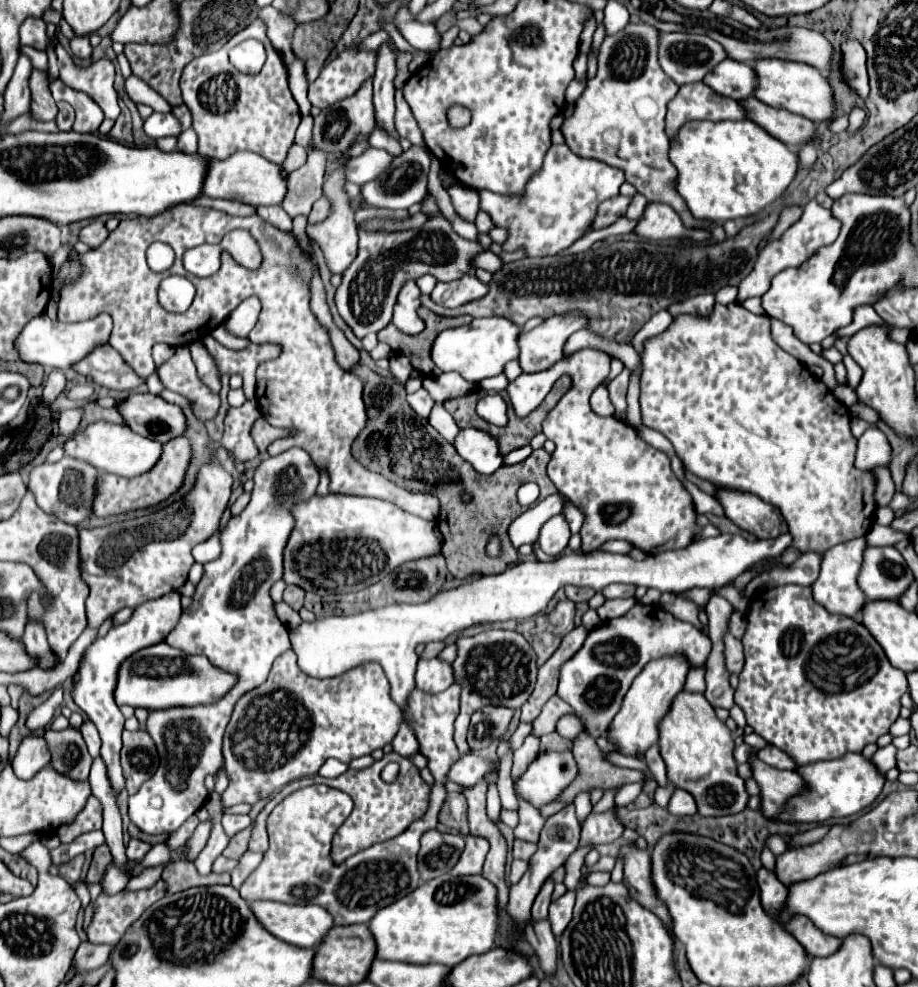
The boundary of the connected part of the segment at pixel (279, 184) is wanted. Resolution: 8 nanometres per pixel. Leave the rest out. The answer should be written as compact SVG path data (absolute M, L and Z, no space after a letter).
M239 152L223 162L211 160L211 170L207 174L207 196L239 200L243 204L281 204L285 194L287 176L283 176L283 166L259 158L259 154Z

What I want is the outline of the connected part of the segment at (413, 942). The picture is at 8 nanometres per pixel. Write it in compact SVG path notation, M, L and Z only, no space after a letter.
M441 874L439 878L421 884L399 902L379 910L369 924L369 930L375 934L377 958L381 960L399 960L411 964L439 962L457 966L469 956L485 954L497 948L497 888L483 874Z

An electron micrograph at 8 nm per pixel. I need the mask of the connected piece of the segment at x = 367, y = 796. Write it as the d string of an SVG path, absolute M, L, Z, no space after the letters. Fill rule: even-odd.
M389 752L379 762L373 762L373 766L369 766L365 770L351 770L349 768L345 774L341 774L337 778L309 776L309 778L301 778L301 780L295 780L295 782L287 784L279 794L275 794L271 798L271 802L255 818L255 826L251 830L251 838L249 838L249 848L247 850L251 850L251 852L265 852L269 848L269 844L267 844L267 830L265 830L265 818L275 808L275 804L279 804L285 796L289 796L291 792L295 792L299 788L311 786L311 784L327 784L331 788L343 790L355 802L355 808L353 808L351 816L341 824L341 828L333 836L333 860L335 862L343 862L347 856L353 856L359 850L369 848L371 844L385 842L385 840L391 840L391 838L399 836L401 832L405 832L411 826L411 822L415 822L415 820L419 820L419 818L423 818L427 814L429 800L431 800L431 786L421 778L419 768L411 760L407 760L407 758L403 758L403 756L395 754L395 752ZM393 760L401 766L401 772L399 772L399 778L393 784L387 784L387 782L381 780L379 774L381 774L383 766L387 762L393 762Z

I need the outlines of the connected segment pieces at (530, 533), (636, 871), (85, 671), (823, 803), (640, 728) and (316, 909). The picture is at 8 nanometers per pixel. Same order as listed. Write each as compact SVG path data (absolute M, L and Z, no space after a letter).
M553 494L545 500L541 500L539 504L535 504L533 508L525 510L511 526L509 526L509 536L515 548L519 548L521 544L535 544L539 530L543 526L543 522L547 522L547 518L559 514L563 510L563 502L559 494Z
M625 846L619 856L623 856L623 860L625 860L623 882L627 884L631 898L635 898L641 906L651 910L655 916L659 916L663 920L663 924L667 926L673 942L677 942L677 938L673 934L673 926L671 926L671 916L667 912L669 908L667 908L667 904L663 904L663 900L659 900L655 886L653 886L649 850L637 850L633 846Z
M171 592L163 598L145 602L143 606L135 608L133 616L121 624L121 626L113 626L105 638L93 642L79 664L79 680L75 682L73 688L73 700L75 704L91 718L91 722L97 726L103 746L101 746L101 758L105 762L107 768L107 776L111 782L111 788L115 790L115 794L121 794L121 790L125 788L125 780L121 774L121 764L119 764L119 752L121 752L121 732L123 732L123 724L125 718L119 712L117 704L115 704L115 686L117 686L117 676L119 676L119 668L121 664L131 658L135 652L149 648L153 644L159 644L167 638L167 634L177 626L179 618L181 618L181 594L179 592Z
M845 754L839 760L815 762L807 766L799 766L797 772L803 774L807 782L807 792L787 804L785 814L779 816L783 822L827 822L829 818L845 818L867 808L881 792L885 784L885 774L877 770L877 766L865 758L863 754Z
M661 658L645 666L645 670L635 678L631 684L631 690L623 698L623 706L619 714L609 724L605 736L611 744L617 746L617 752L629 758L645 756L645 752L659 742L659 722L665 718L667 710L671 708L671 702L675 694L683 690L685 676L689 672L687 662L683 658Z
M251 902L249 906L271 934L301 948L319 948L335 926L331 914L321 906L291 906L279 902Z

